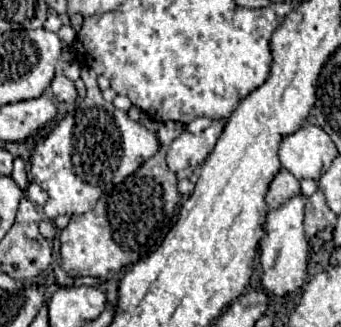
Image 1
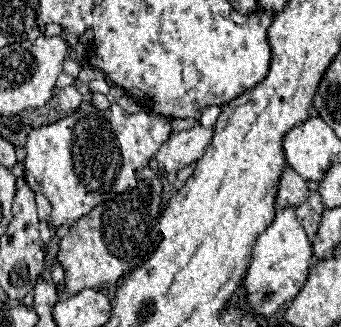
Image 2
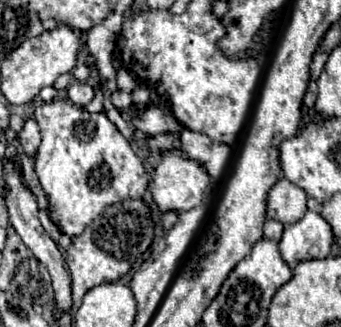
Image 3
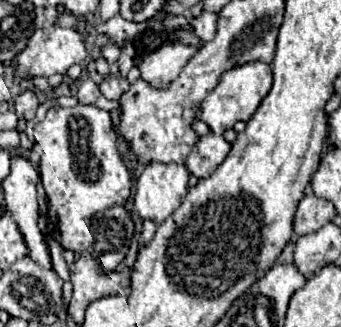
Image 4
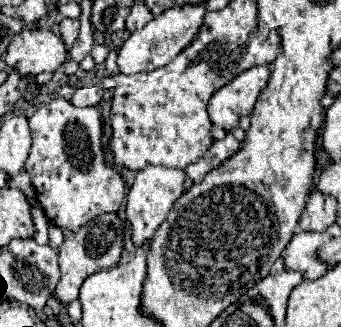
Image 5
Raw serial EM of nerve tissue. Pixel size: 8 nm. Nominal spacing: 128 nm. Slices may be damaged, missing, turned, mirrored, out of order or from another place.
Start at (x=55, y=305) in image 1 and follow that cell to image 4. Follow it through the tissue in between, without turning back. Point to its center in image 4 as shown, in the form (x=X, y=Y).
(x=110, y=321)

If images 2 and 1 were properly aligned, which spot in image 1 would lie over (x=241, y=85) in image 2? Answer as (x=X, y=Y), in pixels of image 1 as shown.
(x=244, y=92)

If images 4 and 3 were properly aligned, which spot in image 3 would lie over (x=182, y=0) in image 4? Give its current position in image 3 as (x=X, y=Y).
(x=180, y=3)

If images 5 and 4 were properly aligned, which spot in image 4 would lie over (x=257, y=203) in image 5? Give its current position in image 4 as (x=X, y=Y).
(x=254, y=207)

